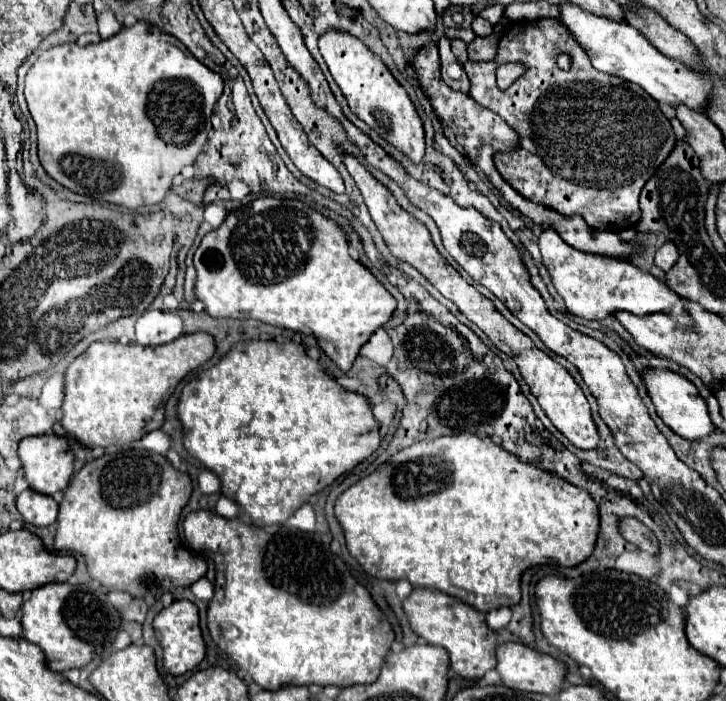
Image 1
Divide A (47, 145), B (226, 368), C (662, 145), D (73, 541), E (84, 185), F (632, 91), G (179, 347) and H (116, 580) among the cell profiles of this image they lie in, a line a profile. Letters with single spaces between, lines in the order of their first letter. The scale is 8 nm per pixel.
A E
B
C F
D H
G

